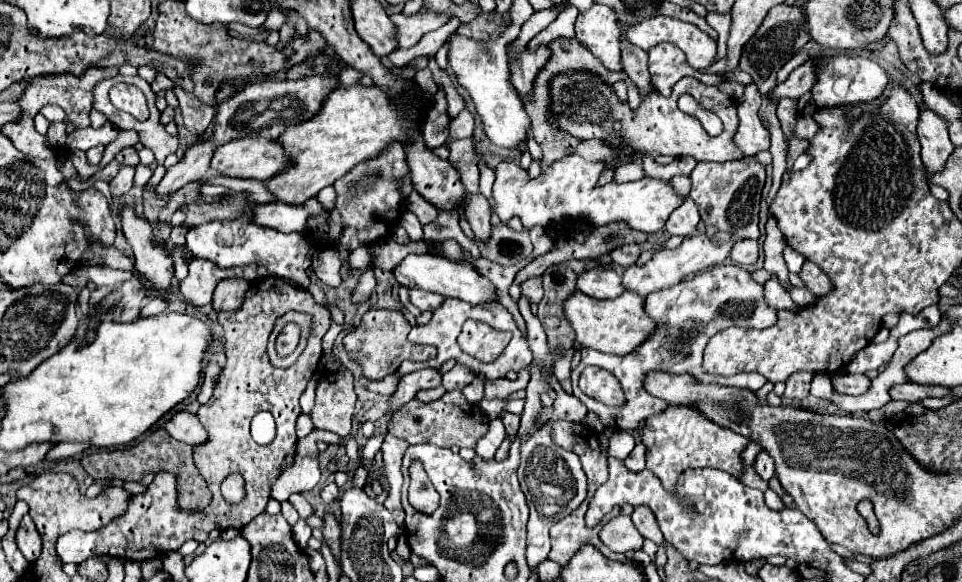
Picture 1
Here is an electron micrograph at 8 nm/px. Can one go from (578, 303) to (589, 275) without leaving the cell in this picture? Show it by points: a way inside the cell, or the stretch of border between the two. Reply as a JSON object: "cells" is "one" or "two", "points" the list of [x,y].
{"cells":"two","points":[[577,291],[596,300],[604,301],[618,298],[625,290]]}

